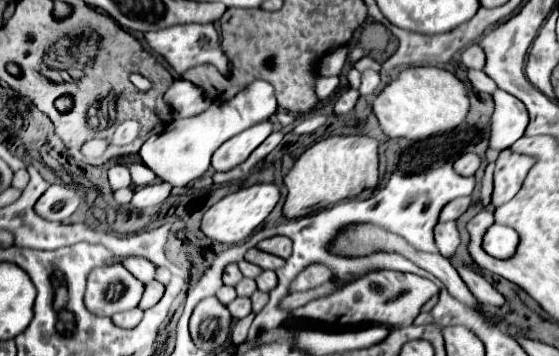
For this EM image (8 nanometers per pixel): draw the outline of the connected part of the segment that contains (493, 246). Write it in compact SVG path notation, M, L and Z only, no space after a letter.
M491 225L483 237L483 249L497 259L509 259L519 245L519 235L513 227Z

